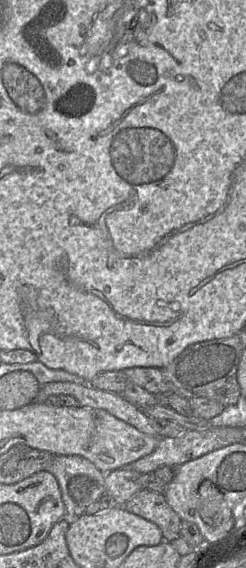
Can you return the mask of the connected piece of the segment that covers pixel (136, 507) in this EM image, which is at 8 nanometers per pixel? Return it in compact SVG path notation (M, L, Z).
M141 489L123 507L128 512L156 524L162 532L164 541L171 542L180 537L182 519L169 506L164 494Z

